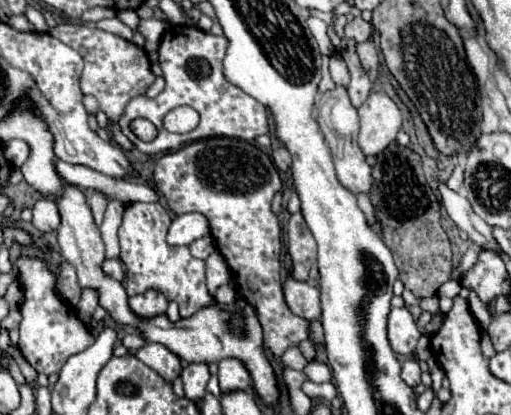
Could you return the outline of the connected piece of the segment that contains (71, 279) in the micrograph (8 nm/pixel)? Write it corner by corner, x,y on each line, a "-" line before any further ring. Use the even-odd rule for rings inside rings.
61,262
61,274
57,280
57,292
61,294
63,302
67,302
69,306
77,306
79,296
81,296
81,288
77,284
77,274
75,268
67,262

